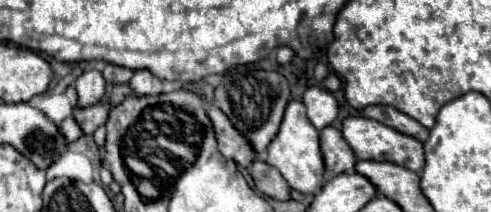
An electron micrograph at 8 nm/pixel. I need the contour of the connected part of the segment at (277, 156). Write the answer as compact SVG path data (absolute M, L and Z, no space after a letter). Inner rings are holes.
M290 100L286 106L286 114L282 118L282 126L278 128L278 134L268 146L268 158L266 162L280 170L284 180L290 184L290 188L302 192L302 194L314 194L322 188L324 182L324 162L318 142L318 130L312 126L312 122L306 116L306 106L300 100Z

